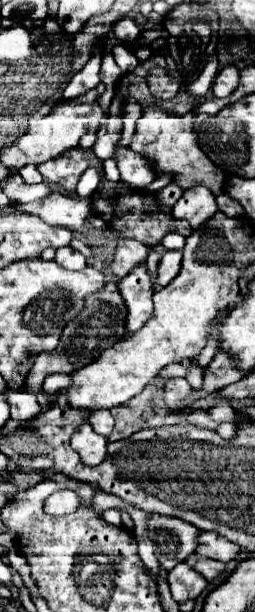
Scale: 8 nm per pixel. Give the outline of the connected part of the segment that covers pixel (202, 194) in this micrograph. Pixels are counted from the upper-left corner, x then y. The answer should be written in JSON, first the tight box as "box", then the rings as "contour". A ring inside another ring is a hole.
{"box":[171,186,217,230],"contour":[[[195,186],[183,192],[177,204],[171,208],[171,216],[177,220],[187,220],[193,230],[201,228],[217,212],[215,196],[205,186]]]}

